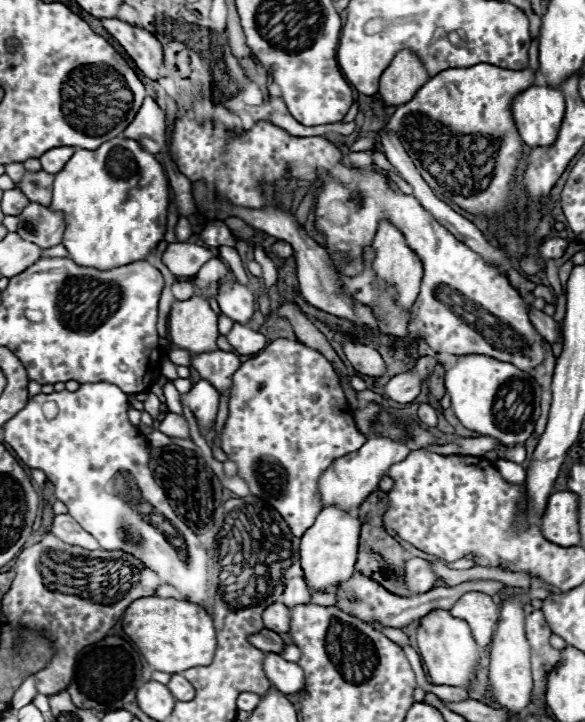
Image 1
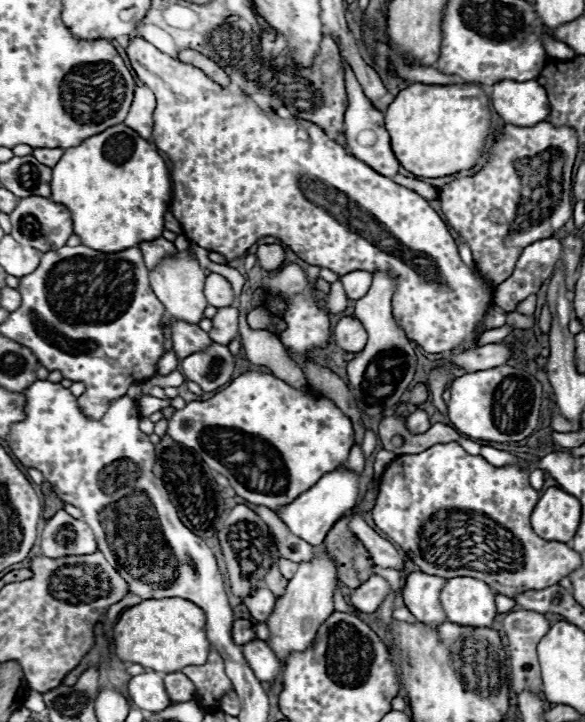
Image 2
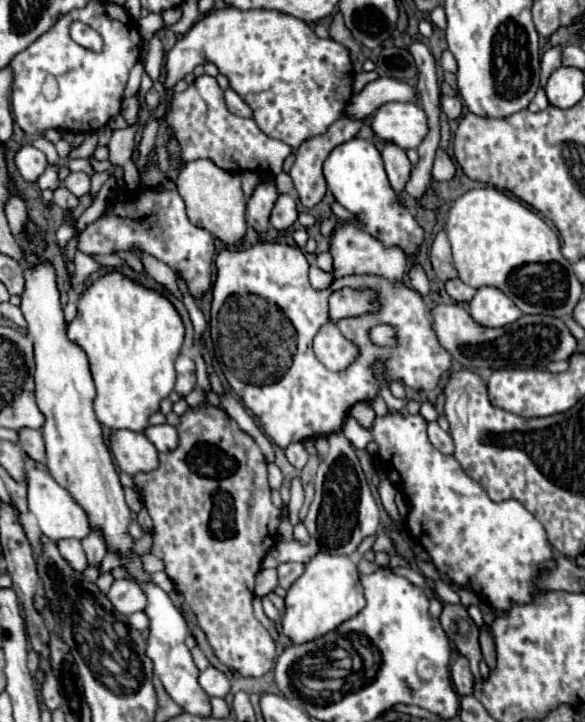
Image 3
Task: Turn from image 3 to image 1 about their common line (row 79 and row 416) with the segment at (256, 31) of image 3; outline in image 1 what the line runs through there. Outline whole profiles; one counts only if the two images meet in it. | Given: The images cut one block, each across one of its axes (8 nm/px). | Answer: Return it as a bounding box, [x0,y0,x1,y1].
[158,340,366,536]

